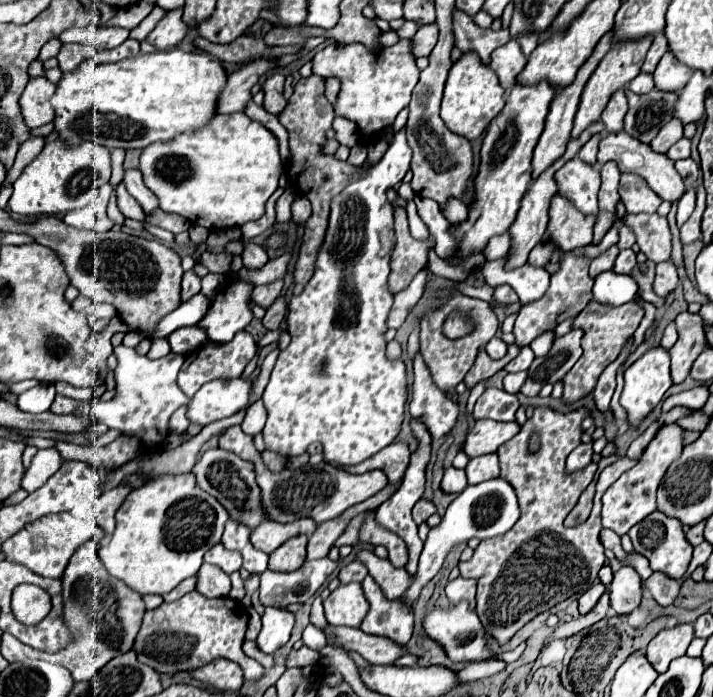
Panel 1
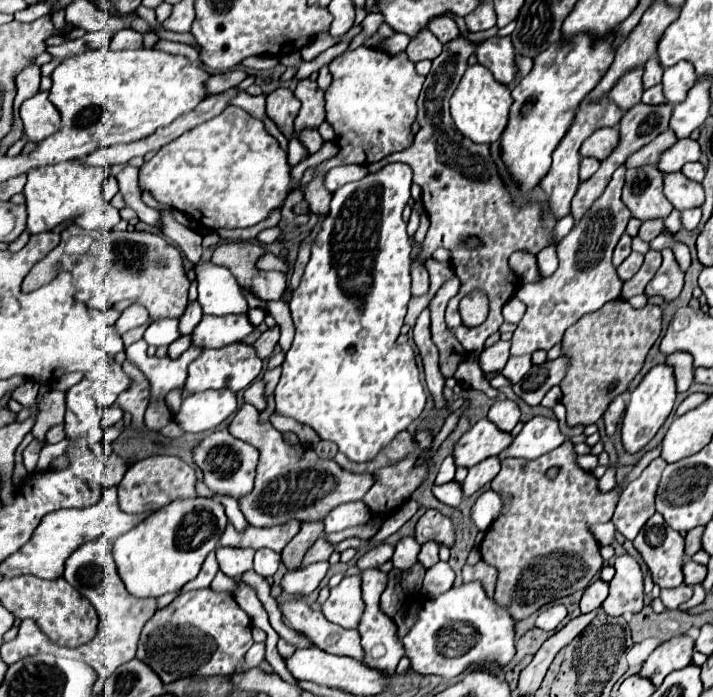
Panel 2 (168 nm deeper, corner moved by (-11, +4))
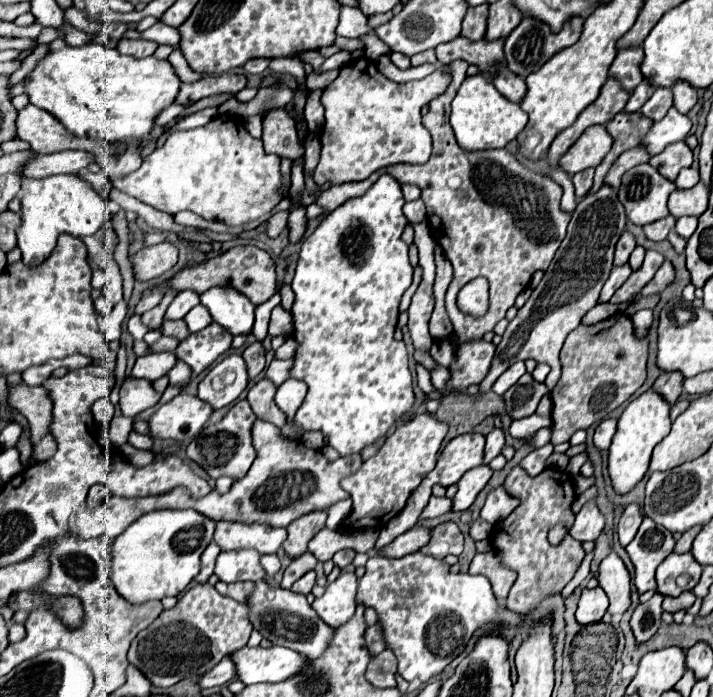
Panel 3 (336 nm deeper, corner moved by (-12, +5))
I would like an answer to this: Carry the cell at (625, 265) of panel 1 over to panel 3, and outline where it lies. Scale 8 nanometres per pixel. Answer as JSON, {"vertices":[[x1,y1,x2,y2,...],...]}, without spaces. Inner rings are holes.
{"vertices":[[628,264,618,266,618,268,612,268,612,272,610,272,610,276,608,276,608,280,606,280,604,288,602,288,602,292,600,292,598,302,608,302,612,298,612,294,628,280,630,274,632,274,632,270,630,270]]}

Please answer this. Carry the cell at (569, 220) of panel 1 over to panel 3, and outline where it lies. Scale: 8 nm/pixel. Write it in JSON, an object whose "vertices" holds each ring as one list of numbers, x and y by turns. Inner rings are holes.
{"vertices":[[620,112,606,124,606,130,612,136,614,144,612,144,610,152,604,156,604,160,596,166,594,186,590,192,598,190,604,184,604,172,608,172,608,168,612,166,612,160,616,160,616,156,620,156,626,150,636,148,636,144,640,142,640,136,644,136,644,132,648,132,648,126,652,126,652,120,642,116,640,112,634,112,634,114]]}

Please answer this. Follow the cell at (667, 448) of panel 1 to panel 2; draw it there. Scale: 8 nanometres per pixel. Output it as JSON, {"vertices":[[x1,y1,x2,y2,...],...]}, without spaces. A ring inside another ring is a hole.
{"vertices":[[657,457,621,493,621,499,615,507,613,523,623,537,633,539,647,523,647,519,655,515,655,493,665,467,667,461,663,457]]}

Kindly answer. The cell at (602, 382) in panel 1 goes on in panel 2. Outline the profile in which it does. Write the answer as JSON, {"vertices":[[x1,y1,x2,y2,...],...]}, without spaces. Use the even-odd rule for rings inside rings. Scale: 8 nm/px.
{"vertices":[[619,395,619,397,613,399,613,403,607,407,607,411,605,411,605,415,603,415,603,419,605,419,605,427,607,427,607,433,609,433,609,435,613,435,615,425,619,423,623,411,625,411,625,403,623,403,623,397]]}

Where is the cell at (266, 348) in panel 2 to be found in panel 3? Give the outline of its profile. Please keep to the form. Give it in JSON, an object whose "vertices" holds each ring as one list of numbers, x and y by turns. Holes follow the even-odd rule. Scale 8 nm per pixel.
{"vertices":[[254,342,250,344,244,354,242,354,246,366,248,366,248,380,254,380,262,370,264,370,264,364,266,364,266,358,264,358,264,348,260,342]]}

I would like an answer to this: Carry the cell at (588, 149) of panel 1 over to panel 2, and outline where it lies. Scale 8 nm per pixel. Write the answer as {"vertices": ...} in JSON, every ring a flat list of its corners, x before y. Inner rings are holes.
{"vertices":[[583,157,581,159,581,173,579,173,581,181,589,179,597,169,599,169,599,161,595,157]]}

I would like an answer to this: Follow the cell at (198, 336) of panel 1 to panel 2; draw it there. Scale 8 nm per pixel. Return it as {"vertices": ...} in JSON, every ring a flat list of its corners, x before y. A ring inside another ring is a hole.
{"vertices":[[183,335,183,337,179,337,177,341,173,341,171,345,169,345,169,357,171,359,177,359,177,357,181,357,181,353,185,353,189,347,191,347,191,335]]}

